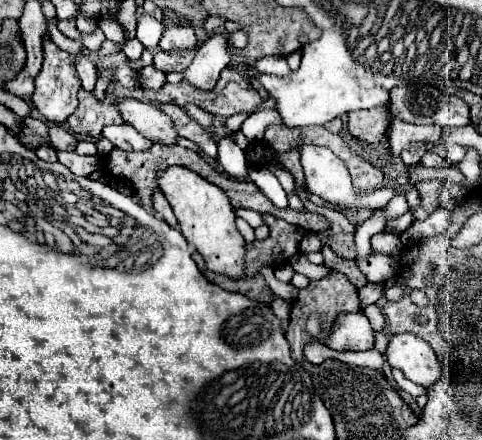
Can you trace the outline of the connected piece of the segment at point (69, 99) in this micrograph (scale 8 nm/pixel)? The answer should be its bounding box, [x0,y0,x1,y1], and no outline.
[31,36,81,124]

